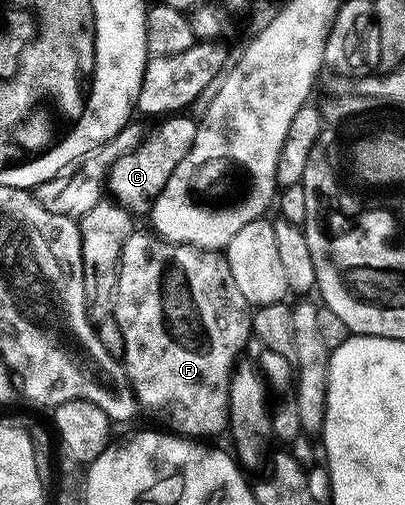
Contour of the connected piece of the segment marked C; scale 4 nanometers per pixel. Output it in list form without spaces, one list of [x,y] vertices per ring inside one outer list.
[[[168,115],[152,134],[145,136],[136,148],[122,155],[108,170],[106,176],[106,189],[125,209],[138,215],[147,210],[155,201],[156,196],[166,187],[166,179],[174,175],[174,167],[186,159],[190,147],[194,143],[197,122],[191,121],[188,115]]]

